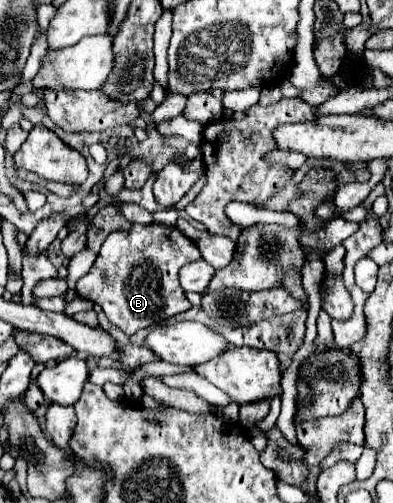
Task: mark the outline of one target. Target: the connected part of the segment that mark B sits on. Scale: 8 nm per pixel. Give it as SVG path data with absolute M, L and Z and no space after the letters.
M133 225L129 233L113 231L91 271L77 281L77 295L101 305L107 319L123 333L133 335L137 329L159 325L165 319L191 307L179 285L179 269L201 257L197 245L177 227Z

